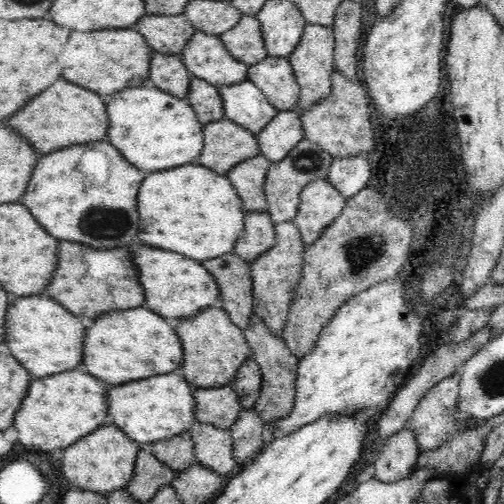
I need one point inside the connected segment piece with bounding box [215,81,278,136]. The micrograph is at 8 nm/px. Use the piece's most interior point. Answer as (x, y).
(244, 103)

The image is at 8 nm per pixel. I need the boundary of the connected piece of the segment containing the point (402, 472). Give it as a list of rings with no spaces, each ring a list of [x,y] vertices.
[[[410,429],[400,430],[389,436],[380,449],[378,459],[373,463],[375,477],[391,483],[410,476],[417,468],[419,454],[415,434]]]

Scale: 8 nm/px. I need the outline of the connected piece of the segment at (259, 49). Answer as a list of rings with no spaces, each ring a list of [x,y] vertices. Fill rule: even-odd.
[[[243,14],[234,28],[218,37],[234,60],[248,65],[256,64],[269,55],[264,44],[261,24],[254,15]]]

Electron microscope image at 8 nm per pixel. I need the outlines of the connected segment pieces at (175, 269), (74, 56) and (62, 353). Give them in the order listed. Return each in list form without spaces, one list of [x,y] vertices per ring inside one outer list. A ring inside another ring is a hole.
[[[136,241],[128,247],[141,280],[145,298],[143,306],[162,316],[172,327],[178,325],[182,317],[192,316],[207,306],[218,305],[218,283],[199,261]]]
[[[111,28],[94,32],[72,32],[68,44],[58,54],[62,78],[96,92],[98,96],[114,95],[124,88],[150,85],[150,57],[154,51],[136,28]]]
[[[47,295],[16,296],[6,314],[3,350],[22,363],[33,378],[50,376],[78,368],[82,362],[85,328],[80,318],[72,316]]]

